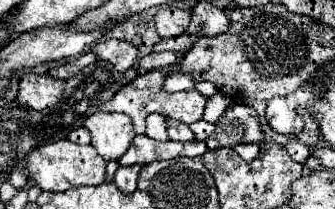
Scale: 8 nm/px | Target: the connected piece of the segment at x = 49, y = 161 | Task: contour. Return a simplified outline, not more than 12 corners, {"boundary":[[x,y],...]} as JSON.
{"boundary":[[92,145],[36,147],[26,173],[42,191],[106,181]]}

